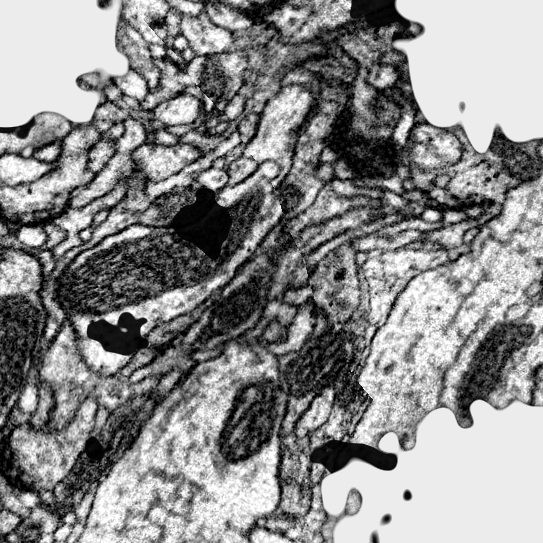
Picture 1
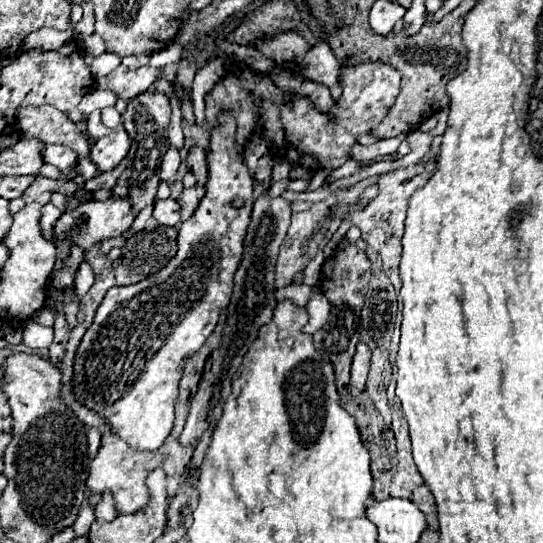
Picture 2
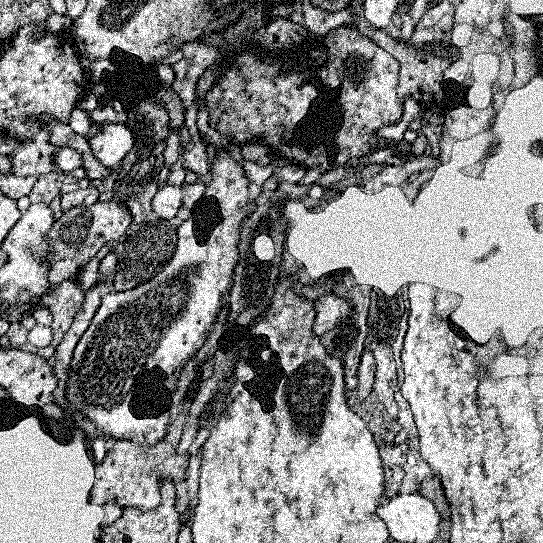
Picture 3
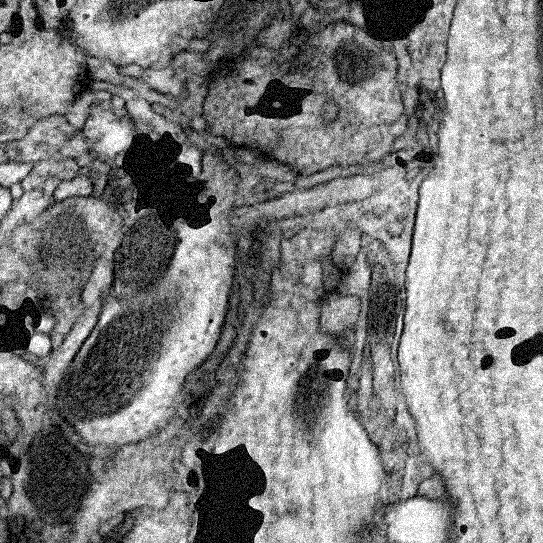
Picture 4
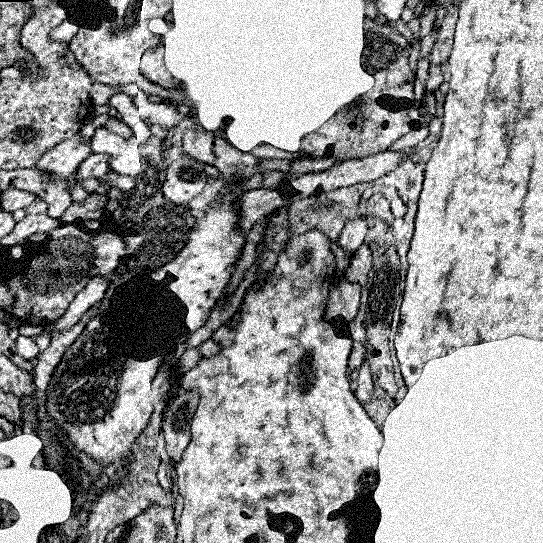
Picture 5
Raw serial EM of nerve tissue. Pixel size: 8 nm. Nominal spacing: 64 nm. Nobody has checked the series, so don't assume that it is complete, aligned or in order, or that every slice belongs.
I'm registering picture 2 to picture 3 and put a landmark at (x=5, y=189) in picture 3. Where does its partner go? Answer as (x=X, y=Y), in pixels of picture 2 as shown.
(x=1, y=187)

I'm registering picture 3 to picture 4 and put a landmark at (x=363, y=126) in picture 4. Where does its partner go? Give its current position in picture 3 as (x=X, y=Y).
(x=367, y=129)

